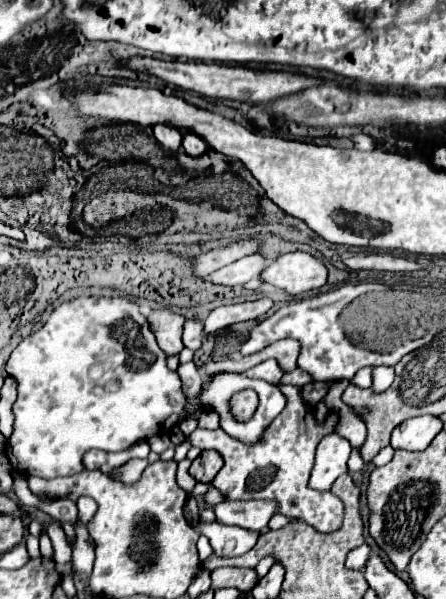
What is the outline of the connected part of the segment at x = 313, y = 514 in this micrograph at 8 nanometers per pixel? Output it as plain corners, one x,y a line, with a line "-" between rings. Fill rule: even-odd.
279,386
287,396
285,410
269,424
263,432
261,440
255,444
235,442
233,436
219,430
203,430
197,428
191,434
191,444
197,448
213,448
217,450
225,466
211,482
227,500
275,500
279,504
277,512
287,518
299,518
317,528
319,532
335,532
343,522
343,504
331,492
311,490
307,486
309,472
315,460
315,448
319,440
335,432
337,416
329,414
325,424
317,424
311,414
311,406
307,406
299,394
299,386

